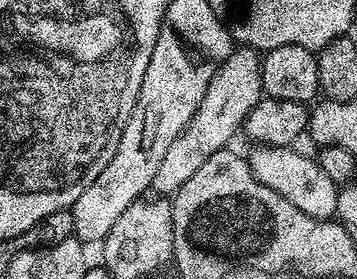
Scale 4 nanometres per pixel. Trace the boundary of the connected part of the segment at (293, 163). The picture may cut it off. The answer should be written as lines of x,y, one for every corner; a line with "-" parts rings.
258,144
253,147
254,151
248,154
250,171
272,192
284,196
288,204
296,204
300,212
304,212
313,218
333,219
338,212
338,191
339,183
334,182
324,172
321,161
309,158
306,154
301,154
298,148
289,146
267,146

